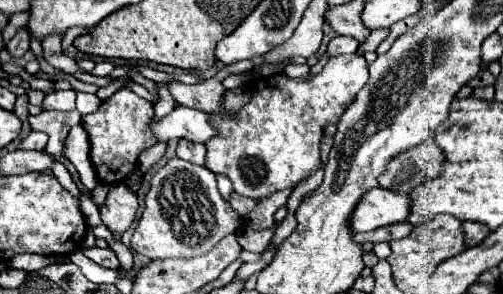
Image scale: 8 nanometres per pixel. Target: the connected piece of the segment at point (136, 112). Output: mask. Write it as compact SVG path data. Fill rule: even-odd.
M122 88L100 104L92 114L82 116L80 126L86 130L90 141L90 158L97 178L102 184L124 182L138 166L138 156L156 144L154 132L150 132L150 122L154 116L152 102L136 96L132 90Z

